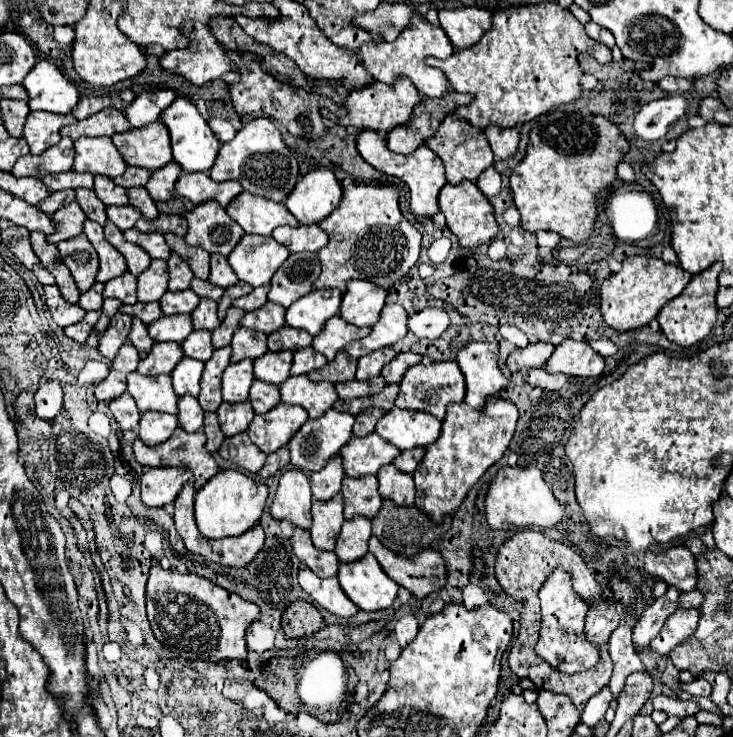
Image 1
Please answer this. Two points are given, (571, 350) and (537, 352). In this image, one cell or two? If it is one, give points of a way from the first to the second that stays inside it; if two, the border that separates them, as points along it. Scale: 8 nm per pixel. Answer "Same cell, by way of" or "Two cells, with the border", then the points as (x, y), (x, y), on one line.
Two cells, with the border (544, 368), (544, 366), (548, 363), (548, 360), (551, 358), (551, 355), (553, 354), (555, 347)

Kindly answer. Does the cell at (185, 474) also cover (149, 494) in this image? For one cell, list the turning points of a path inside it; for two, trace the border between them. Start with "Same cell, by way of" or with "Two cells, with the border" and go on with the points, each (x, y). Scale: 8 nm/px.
Same cell, by way of (169, 492)

